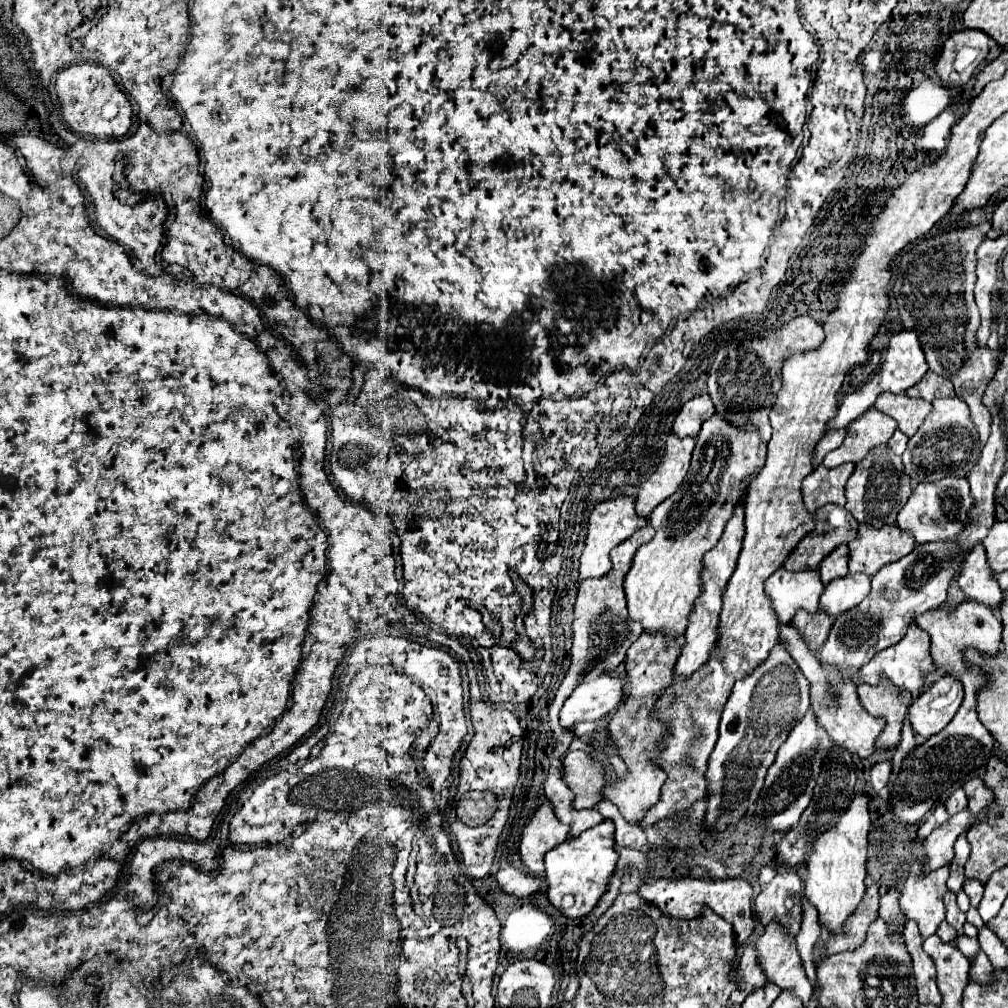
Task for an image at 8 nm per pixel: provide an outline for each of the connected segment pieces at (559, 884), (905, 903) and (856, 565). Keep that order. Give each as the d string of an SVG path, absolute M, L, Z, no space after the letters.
M611 819L583 831L577 837L569 837L545 855L547 867L547 897L569 919L591 913L601 895L607 891L609 879L617 869L619 853L615 851L615 825Z
M921 861L911 863L911 877L905 881L903 897L901 897L901 909L907 915L907 919L913 919L919 923L921 937L927 939L937 931L937 925L945 919L945 905L943 895L947 891L947 877L949 867L941 867L937 871L927 873L925 877L917 875Z
M861 525L857 539L849 543L849 573L865 573L873 577L883 565L893 563L915 549L911 533L901 531L897 525L881 529Z

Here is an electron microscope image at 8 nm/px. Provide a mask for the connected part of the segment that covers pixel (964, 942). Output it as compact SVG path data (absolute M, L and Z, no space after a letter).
M961 935L959 939L957 939L957 947L959 947L959 951L965 955L965 957L973 957L977 951L979 951L979 941L977 939L973 939L973 937L967 937L967 935Z

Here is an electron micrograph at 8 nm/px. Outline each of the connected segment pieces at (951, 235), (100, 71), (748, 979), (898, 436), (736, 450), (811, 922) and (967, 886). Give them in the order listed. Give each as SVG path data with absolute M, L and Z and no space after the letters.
M981 223L977 227L939 233L913 245L901 257L895 285L891 289L901 313L903 327L913 329L919 335L929 369L933 373L945 375L953 383L957 397L969 405L971 419L983 445L991 433L991 413L983 405L983 393L993 379L993 373L997 371L997 359L985 361L983 349L977 345L977 329L981 325L981 317L973 299L973 287L977 279L975 251L987 237L989 229L991 223Z
M91 63L71 65L57 75L55 89L63 103L63 119L73 131L87 133L99 139L123 137L127 133L133 109L127 95L119 89L109 69Z
M749 943L741 955L739 967L735 971L739 985L741 987L763 987L765 981L765 973L761 973L761 967L757 965L757 955L753 953L753 943Z
M895 431L895 433L893 433L893 437L889 439L889 443L887 443L887 445L893 449L893 453L903 455L903 451L905 451L905 447L907 447L907 441L909 441L909 437L907 437L905 433Z
M719 413L703 423L687 477L671 497L653 509L649 523L655 529L655 537L639 547L625 577L629 615L641 621L645 631L663 629L669 639L685 631L689 609L701 595L703 555L717 545L725 523L747 493L749 477L765 467L765 459L767 443L757 431L741 431Z
M803 899L803 923L797 935L797 949L799 949L803 967L813 988L817 988L817 982L815 963L811 959L811 953L821 935L821 923L817 923L815 919L817 919L817 909L807 899Z
M965 879L963 891L971 897L971 907L977 907L979 901L981 901L981 897L983 897L983 885L981 885L981 881L969 881L969 879Z

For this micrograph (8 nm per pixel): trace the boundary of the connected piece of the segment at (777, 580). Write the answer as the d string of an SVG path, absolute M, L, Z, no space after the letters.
M781 567L765 581L765 593L771 599L779 625L789 623L799 609L815 613L823 589L817 571L791 573Z

